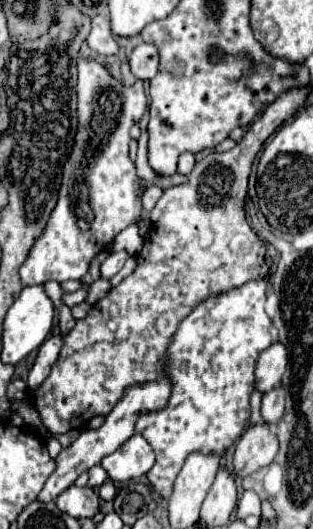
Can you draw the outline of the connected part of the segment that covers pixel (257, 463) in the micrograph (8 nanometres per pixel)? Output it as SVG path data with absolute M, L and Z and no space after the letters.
M265 421L253 423L243 431L239 441L235 443L233 471L239 477L251 475L259 467L269 465L275 459L277 449L279 449L279 443L271 425L267 425Z

